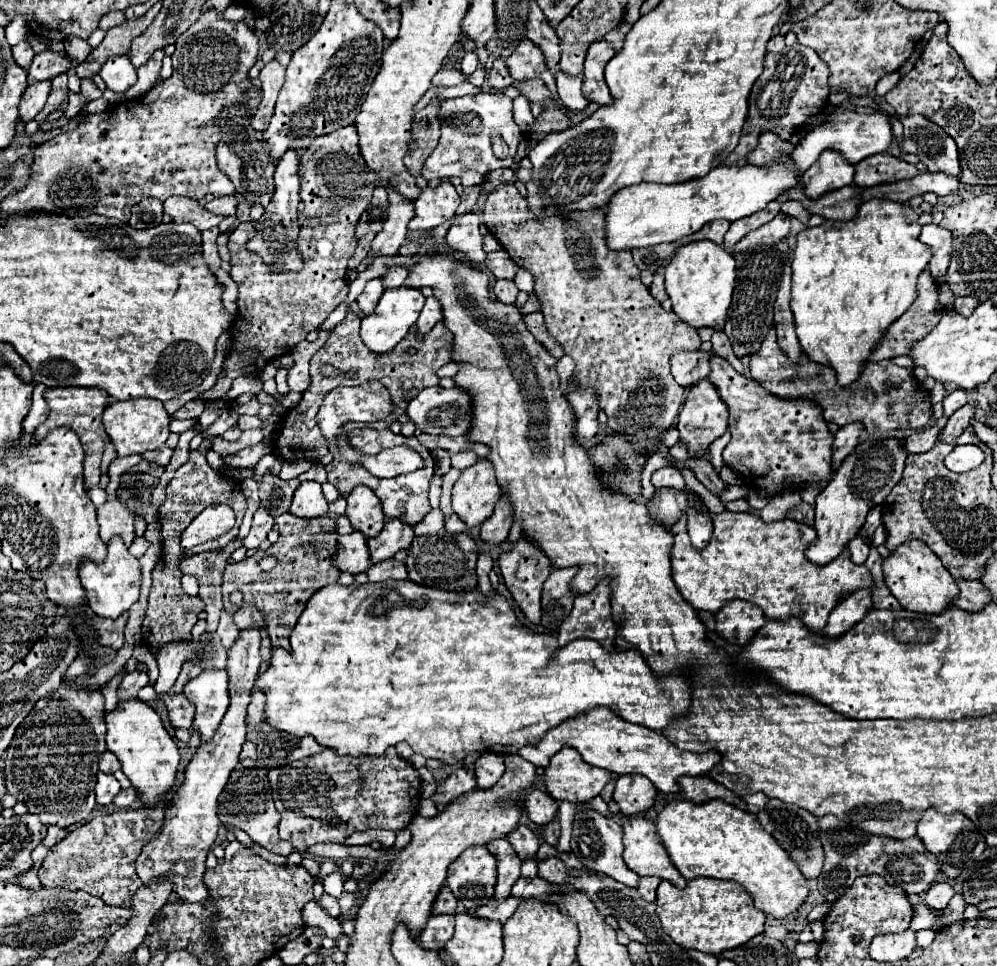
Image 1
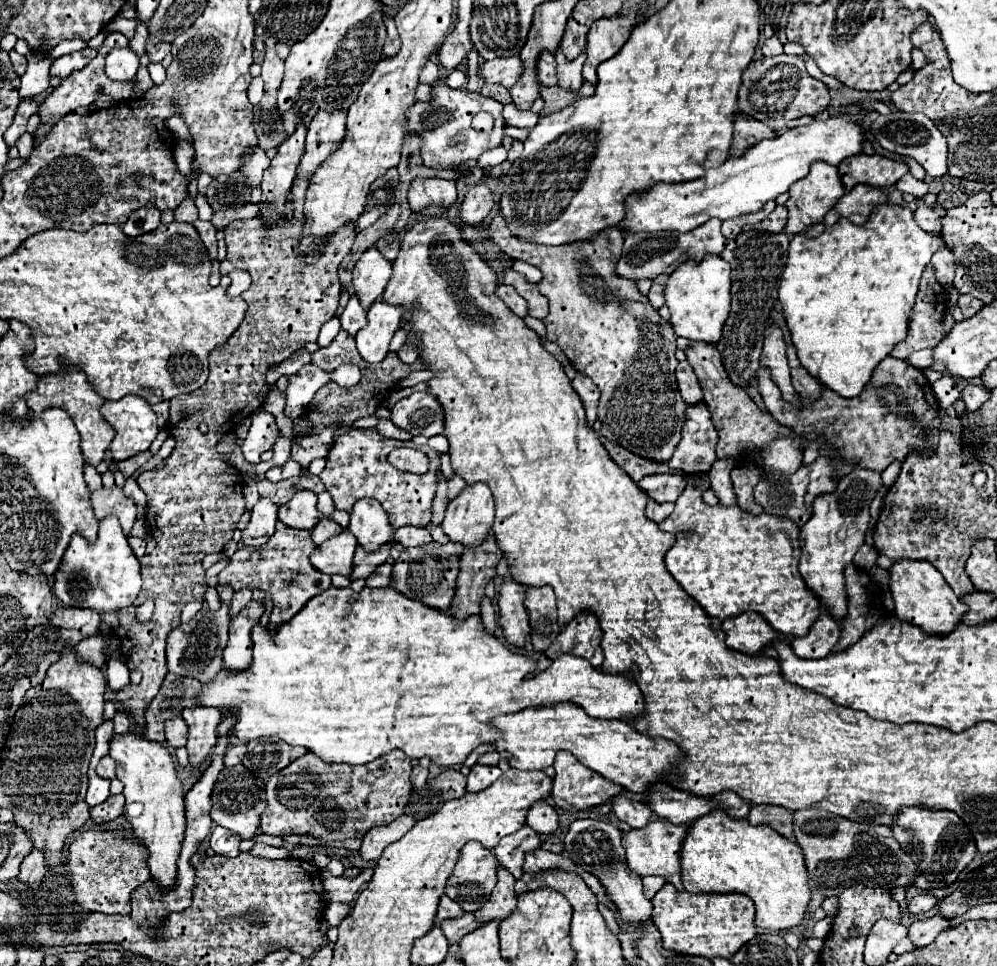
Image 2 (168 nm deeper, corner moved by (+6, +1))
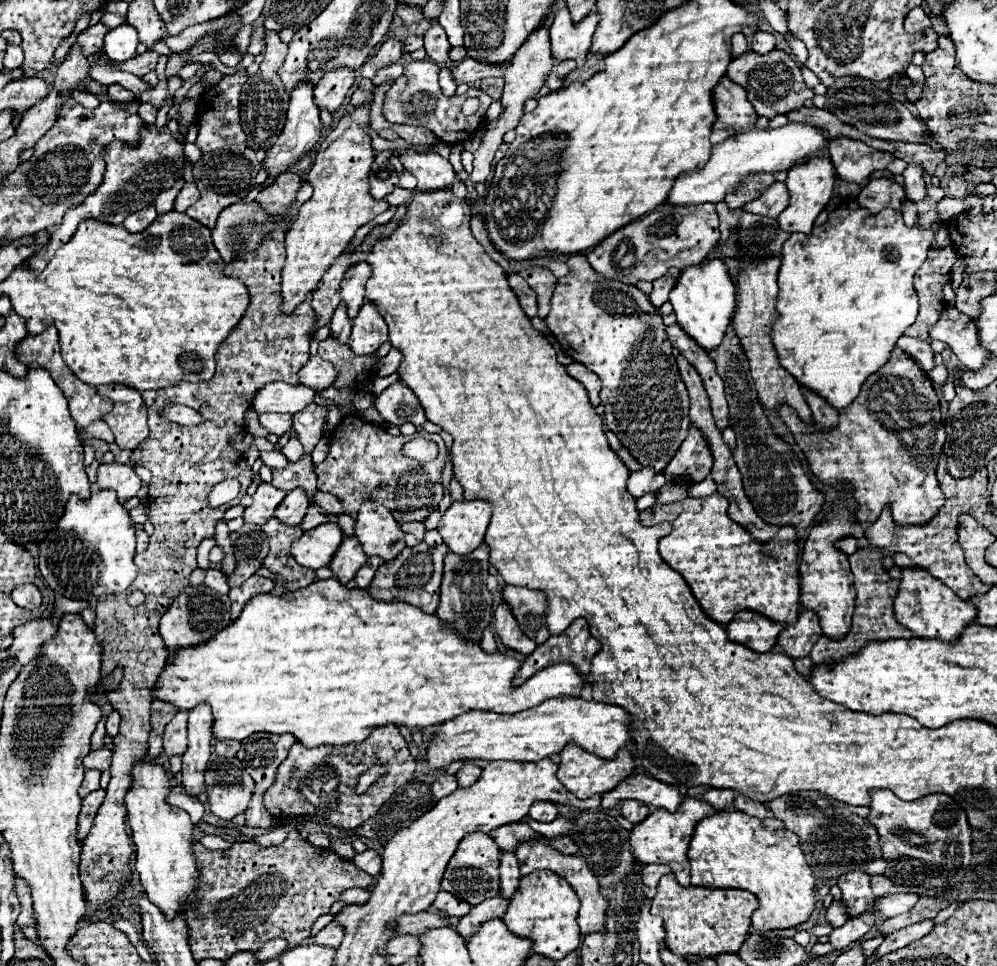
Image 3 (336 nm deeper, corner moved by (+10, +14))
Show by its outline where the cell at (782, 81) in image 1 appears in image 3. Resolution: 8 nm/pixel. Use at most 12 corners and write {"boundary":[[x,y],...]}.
{"boundary":[[748,50],[726,76],[758,116],[774,118],[814,98],[784,50]]}

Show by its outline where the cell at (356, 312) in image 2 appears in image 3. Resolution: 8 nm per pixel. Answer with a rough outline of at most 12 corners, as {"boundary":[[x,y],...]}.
{"boundary":[[338,304],[330,322],[332,336],[348,342],[352,320]]}

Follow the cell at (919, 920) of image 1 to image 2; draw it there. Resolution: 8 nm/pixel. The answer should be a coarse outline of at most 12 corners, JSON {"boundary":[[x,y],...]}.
{"boundary":[[940,915],[912,921],[908,939],[926,947],[950,921]]}

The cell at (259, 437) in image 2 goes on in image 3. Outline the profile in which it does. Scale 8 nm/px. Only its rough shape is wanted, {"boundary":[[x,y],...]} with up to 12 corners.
{"boundary":[[260,414],[262,428],[282,436],[292,426],[290,414]]}

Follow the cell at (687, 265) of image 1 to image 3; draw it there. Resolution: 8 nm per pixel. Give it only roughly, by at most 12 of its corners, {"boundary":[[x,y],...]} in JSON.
{"boundary":[[724,260],[684,268],[670,292],[704,350],[722,342],[736,288]]}

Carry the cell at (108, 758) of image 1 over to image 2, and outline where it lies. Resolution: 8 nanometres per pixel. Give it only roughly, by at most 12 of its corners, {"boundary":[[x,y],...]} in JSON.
{"boundary":[[102,757],[96,773],[102,779],[116,777],[116,761]]}

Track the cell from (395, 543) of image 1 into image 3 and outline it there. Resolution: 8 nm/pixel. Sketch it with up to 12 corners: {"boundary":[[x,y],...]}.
{"boundary":[[346,536],[328,566],[348,584],[366,564],[358,538]]}

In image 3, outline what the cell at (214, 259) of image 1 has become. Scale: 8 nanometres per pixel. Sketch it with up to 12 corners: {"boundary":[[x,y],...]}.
{"boundary":[[246,144],[194,164],[200,200],[186,214],[214,228],[254,186],[260,162]]}

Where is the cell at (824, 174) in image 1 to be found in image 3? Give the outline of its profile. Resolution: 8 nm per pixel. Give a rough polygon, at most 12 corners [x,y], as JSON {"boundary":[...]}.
{"boundary":[[828,156],[790,168],[784,232],[808,234],[832,198]]}

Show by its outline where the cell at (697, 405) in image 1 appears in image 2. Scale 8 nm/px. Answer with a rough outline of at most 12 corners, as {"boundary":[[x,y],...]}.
{"boundary":[[706,405],[688,407],[670,469],[708,473],[718,433]]}

